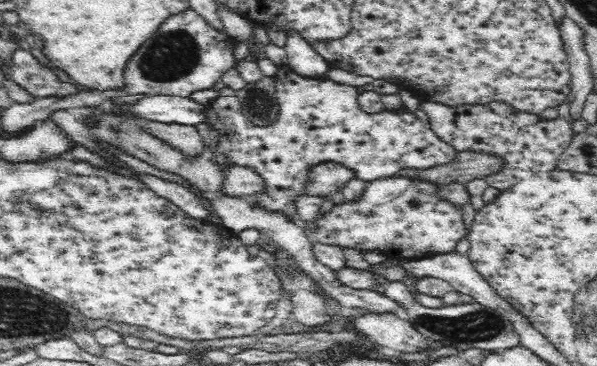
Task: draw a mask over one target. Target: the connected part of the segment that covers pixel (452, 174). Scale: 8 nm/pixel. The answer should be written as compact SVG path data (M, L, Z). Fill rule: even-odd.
M462 151L457 152L456 159L446 165L428 169L403 169L397 175L410 179L428 180L438 185L450 182L467 184L472 179L486 178L500 169L502 169L502 161L494 158L490 152Z

